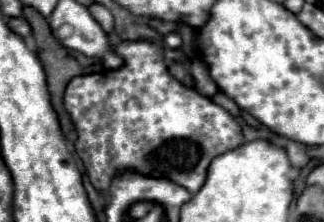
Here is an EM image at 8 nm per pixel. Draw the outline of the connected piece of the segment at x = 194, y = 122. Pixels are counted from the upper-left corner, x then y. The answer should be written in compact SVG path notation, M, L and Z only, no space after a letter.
M123 41L113 50L123 57L123 67L75 77L65 89L65 109L77 129L75 151L85 165L89 181L97 191L107 191L115 173L121 173L123 169L137 169L151 177L167 177L187 187L191 193L197 193L205 183L211 161L217 155L233 151L245 143L239 121L211 99L199 95L193 87L185 87L171 77L163 61L161 45L149 41Z

